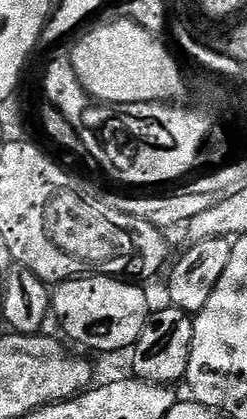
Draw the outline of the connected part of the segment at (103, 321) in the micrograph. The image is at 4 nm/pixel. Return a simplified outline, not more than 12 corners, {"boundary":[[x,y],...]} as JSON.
{"boundary":[[64,280],[51,312],[68,341],[134,348],[149,315],[138,283]]}

